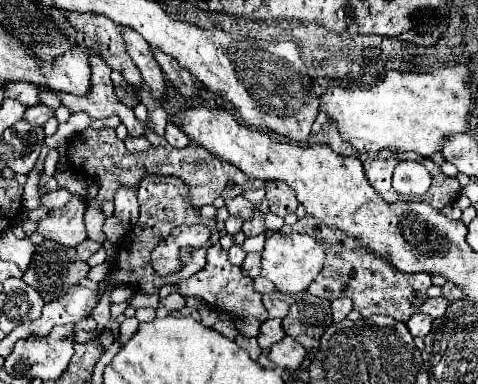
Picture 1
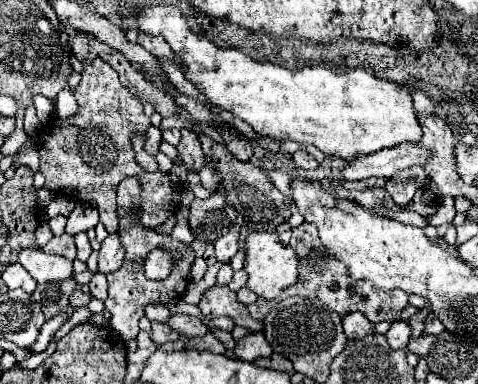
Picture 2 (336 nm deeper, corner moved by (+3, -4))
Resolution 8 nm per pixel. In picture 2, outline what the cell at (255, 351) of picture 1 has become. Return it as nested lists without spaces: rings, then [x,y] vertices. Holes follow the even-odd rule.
[[[211,332],[199,338],[191,338],[191,342],[187,344],[187,348],[197,348],[197,350],[209,350],[215,354],[225,354],[225,346],[221,340],[217,340]]]

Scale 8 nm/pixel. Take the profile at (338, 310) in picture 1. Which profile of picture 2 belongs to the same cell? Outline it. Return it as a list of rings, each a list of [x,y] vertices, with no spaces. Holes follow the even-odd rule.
[[[349,312],[343,318],[343,330],[347,338],[361,338],[373,332],[373,324],[361,312]]]

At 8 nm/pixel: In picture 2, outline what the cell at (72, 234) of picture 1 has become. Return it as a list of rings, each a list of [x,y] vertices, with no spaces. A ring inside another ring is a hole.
[[[61,234],[61,236],[53,236],[45,246],[43,250],[47,254],[59,254],[59,256],[65,256],[69,260],[75,260],[75,242],[73,242],[73,236],[71,234]]]

